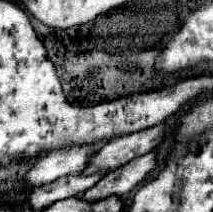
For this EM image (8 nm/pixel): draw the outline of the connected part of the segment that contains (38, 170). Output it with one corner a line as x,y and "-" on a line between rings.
64,147
64,151
50,151
28,169
24,183
34,189
64,175
78,175
80,167
84,167
84,159
88,159
88,151
92,151
92,147

